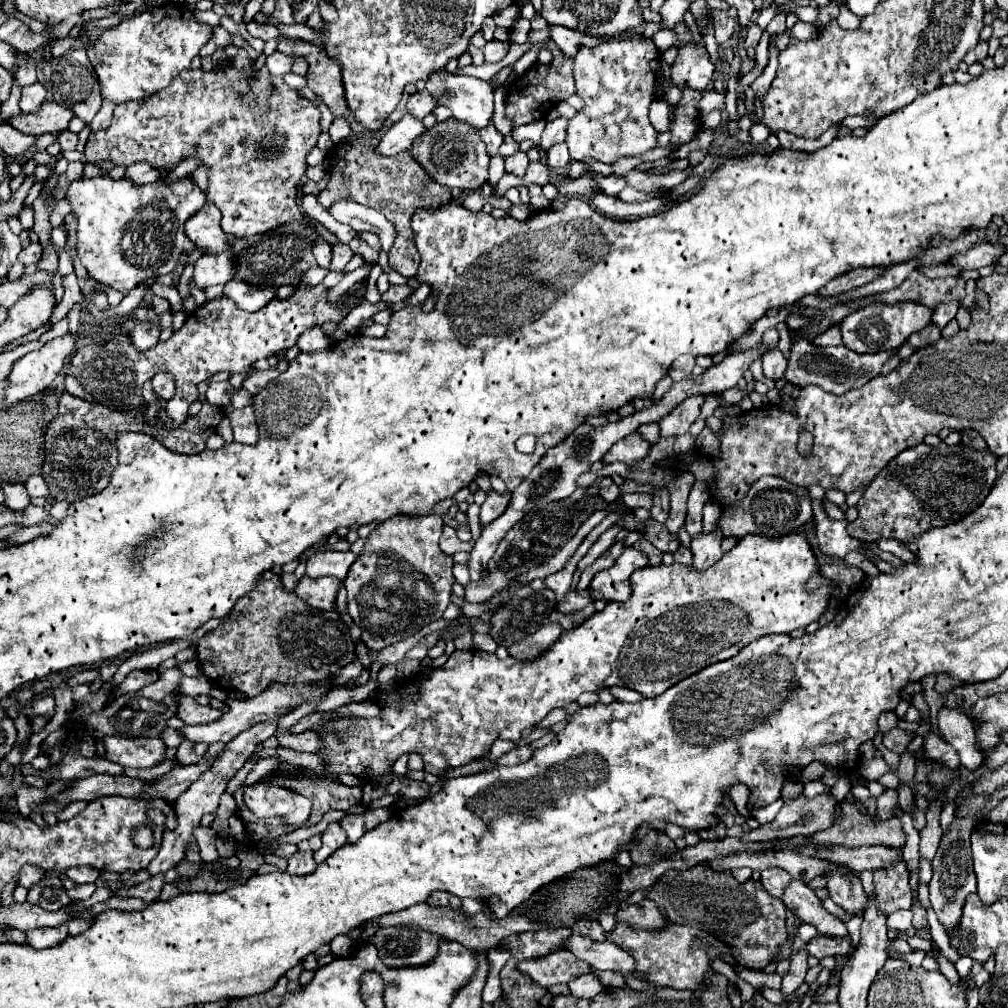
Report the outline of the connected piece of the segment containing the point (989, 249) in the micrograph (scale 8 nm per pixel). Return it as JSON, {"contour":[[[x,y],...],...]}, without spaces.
{"contour":[[[981,242],[981,244],[975,244],[973,248],[969,248],[967,252],[963,252],[961,256],[953,256],[953,264],[963,268],[963,270],[969,270],[969,268],[983,268],[983,266],[989,266],[993,264],[995,260],[999,260],[1005,252],[1005,246],[1001,246],[999,242]]]}

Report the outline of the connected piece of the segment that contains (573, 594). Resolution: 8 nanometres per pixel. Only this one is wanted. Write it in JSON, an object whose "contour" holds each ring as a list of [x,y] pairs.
{"contour":[[[591,588],[583,590],[583,592],[571,590],[571,592],[567,594],[567,600],[561,602],[561,604],[557,604],[557,610],[559,610],[559,612],[579,612],[581,608],[585,608],[585,606],[591,604],[591,602],[595,602],[595,600],[591,598]]]}

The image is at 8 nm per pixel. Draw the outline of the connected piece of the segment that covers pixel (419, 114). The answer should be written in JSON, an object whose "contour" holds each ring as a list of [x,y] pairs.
{"contour":[[[415,92],[407,100],[407,112],[419,120],[425,118],[427,114],[431,114],[435,106],[437,106],[437,100],[433,96],[429,96],[429,92]]]}

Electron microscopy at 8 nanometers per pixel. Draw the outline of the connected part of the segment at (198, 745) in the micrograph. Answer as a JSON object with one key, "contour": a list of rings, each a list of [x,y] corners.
{"contour":[[[181,742],[179,750],[177,750],[177,760],[181,766],[195,764],[205,756],[207,748],[209,748],[209,744],[205,744],[205,742]]]}

